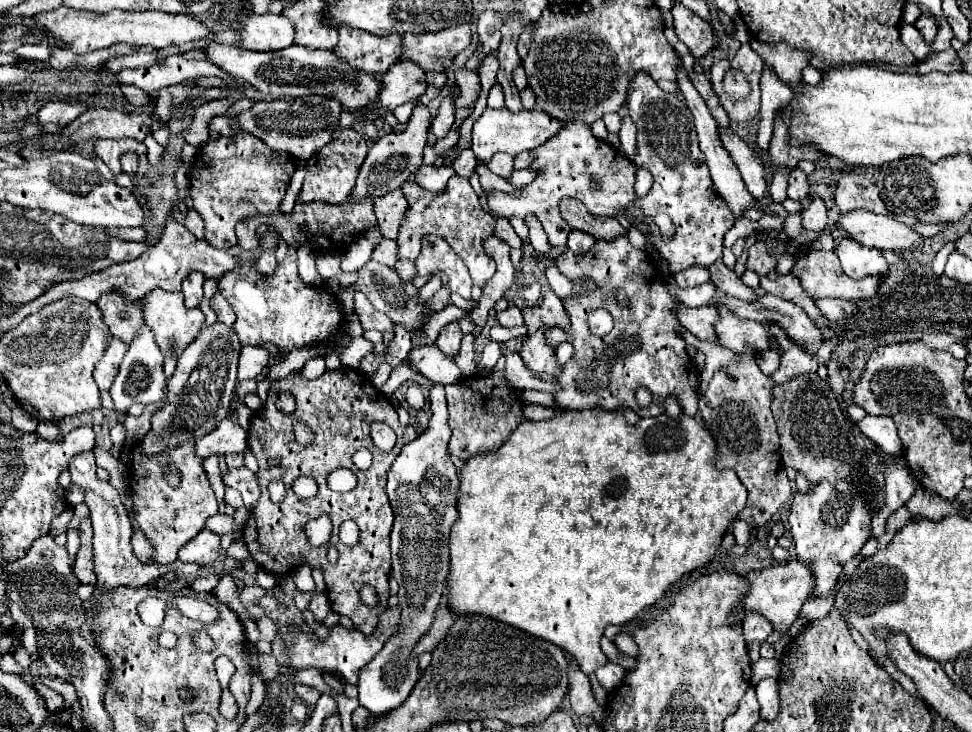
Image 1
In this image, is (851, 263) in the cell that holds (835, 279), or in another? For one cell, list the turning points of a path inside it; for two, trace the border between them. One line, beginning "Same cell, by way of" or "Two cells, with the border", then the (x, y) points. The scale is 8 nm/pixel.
Two cells, with the border (835, 251), (841, 263), (841, 270), (849, 278), (860, 280), (869, 276), (881, 276)

